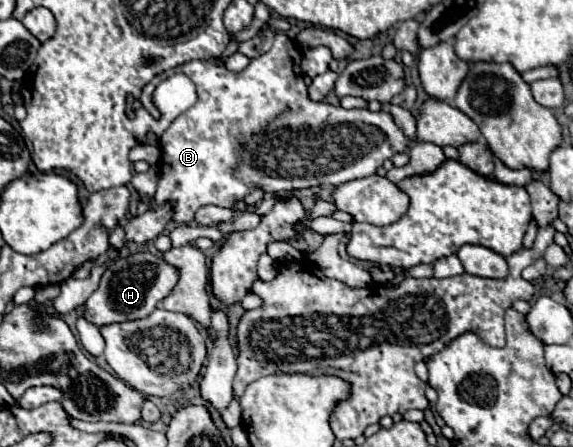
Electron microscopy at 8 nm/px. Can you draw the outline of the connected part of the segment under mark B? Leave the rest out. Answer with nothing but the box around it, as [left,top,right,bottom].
[141,33,407,223]

